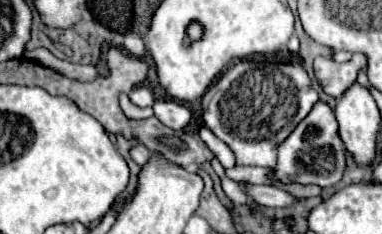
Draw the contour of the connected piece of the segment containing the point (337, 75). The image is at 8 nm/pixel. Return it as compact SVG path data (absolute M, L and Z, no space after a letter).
M353 55L347 63L335 63L329 57L315 57L313 71L321 89L331 97L341 97L343 91L357 80L357 71L365 67L363 55Z

